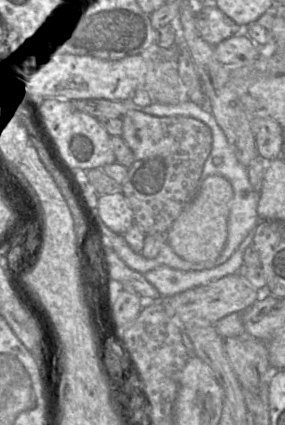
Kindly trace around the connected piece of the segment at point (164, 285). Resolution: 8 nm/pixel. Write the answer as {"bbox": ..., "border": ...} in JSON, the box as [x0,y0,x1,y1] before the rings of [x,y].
{"bbox":[144,229,255,297],"border":[[[252,229],[231,257],[214,268],[202,271],[183,271],[162,265],[146,272],[144,274],[145,279],[158,290],[161,297],[170,297],[238,273],[240,267],[244,264],[244,251],[253,243],[254,235],[255,229]]]}

